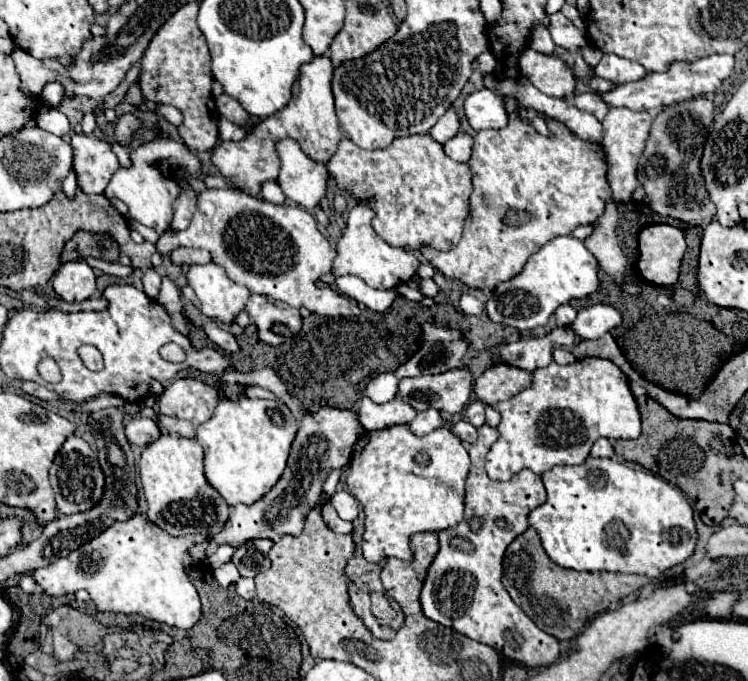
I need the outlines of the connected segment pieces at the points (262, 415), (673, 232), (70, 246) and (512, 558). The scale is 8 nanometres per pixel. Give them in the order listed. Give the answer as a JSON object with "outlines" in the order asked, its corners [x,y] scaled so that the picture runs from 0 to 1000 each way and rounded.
{"outlines":[[[[301,586],[290,595],[285,612],[263,627],[263,648],[274,659],[274,700],[277,706],[298,727],[298,733],[311,744],[317,739],[336,742],[346,736],[376,700],[389,651],[397,636],[397,615],[384,601],[378,589],[357,589],[357,586]]],[[[868,330],[854,342],[852,395],[860,410],[897,421],[908,407],[908,386],[916,372],[913,339],[897,330]]],[[[103,339],[95,354],[90,354],[82,386],[111,380],[111,377],[127,377],[138,383],[156,383],[159,380],[159,360],[156,354],[143,342],[116,342]]],[[[710,774],[678,803],[672,821],[672,859],[680,868],[683,880],[713,909],[721,924],[745,935],[747,941],[761,941],[771,935],[785,912],[795,909],[820,885],[828,885],[865,856],[868,847],[860,844],[833,844],[811,838],[777,841],[766,836],[753,836],[731,818],[721,786]]]]}

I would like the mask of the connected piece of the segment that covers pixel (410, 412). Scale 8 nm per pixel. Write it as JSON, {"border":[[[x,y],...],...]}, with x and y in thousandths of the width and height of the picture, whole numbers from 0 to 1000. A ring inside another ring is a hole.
{"border":[[[485,583],[477,601],[477,609],[480,609],[483,624],[491,633],[507,633],[523,624],[539,624],[539,621],[552,618],[557,604],[536,586],[525,586],[520,592],[504,595],[493,583]]]}

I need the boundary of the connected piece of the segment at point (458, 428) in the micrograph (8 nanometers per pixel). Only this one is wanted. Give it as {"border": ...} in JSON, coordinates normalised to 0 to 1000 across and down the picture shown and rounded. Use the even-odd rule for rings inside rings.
{"border":[[[611,618],[603,624],[603,633],[622,651],[632,651],[638,645],[638,630],[627,618]]]}

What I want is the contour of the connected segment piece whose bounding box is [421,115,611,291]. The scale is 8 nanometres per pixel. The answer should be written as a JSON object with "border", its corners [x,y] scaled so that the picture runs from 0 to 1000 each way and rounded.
{"border":[[[683,169],[678,186],[648,189],[635,198],[632,231],[627,236],[632,248],[630,316],[622,325],[619,348],[614,360],[598,372],[574,363],[563,366],[566,377],[595,407],[614,410],[632,424],[659,427],[662,419],[689,407],[699,395],[702,383],[731,354],[747,345],[763,345],[769,333],[787,330],[801,322],[811,292],[817,289],[806,216],[774,204],[753,181],[742,181],[739,175],[734,178],[734,192],[737,201],[726,201],[691,169]]]}

